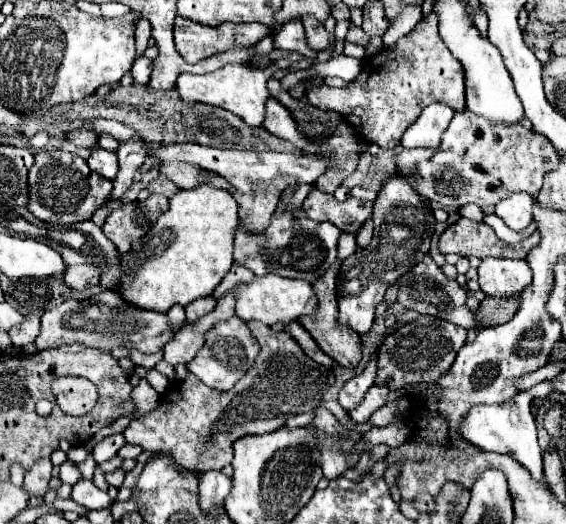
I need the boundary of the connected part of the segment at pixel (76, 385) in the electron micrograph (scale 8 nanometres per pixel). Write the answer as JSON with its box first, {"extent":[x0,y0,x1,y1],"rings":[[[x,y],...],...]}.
{"extent":[54,377,98,415],"rings":[[[62,377],[54,381],[54,397],[60,409],[68,415],[82,415],[88,413],[98,399],[96,387],[80,377]]]}

